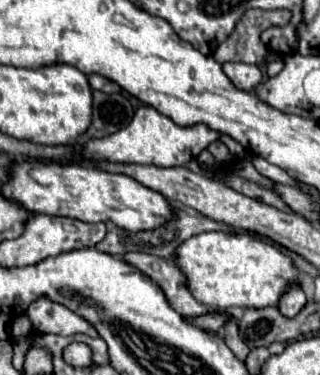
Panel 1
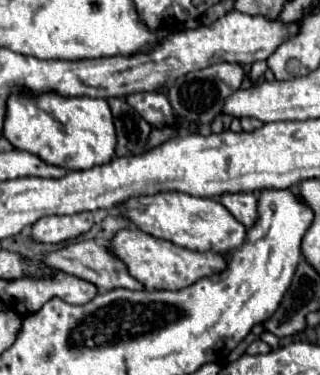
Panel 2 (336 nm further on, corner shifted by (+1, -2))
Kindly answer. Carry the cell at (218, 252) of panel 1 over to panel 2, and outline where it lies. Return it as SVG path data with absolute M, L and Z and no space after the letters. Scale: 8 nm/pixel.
M119 229L113 239L109 241L109 251L121 259L133 279L145 285L147 291L151 289L183 289L195 283L201 277L209 277L211 273L219 273L225 269L225 259L219 253L207 251L189 251L183 247L177 247L165 239L157 239L153 235L147 235L139 229Z

